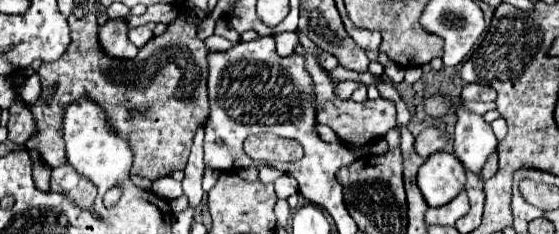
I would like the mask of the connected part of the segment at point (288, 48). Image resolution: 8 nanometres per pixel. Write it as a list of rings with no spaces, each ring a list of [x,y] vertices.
[[[277,33],[275,43],[277,43],[277,53],[281,57],[287,57],[287,55],[295,53],[299,39],[297,39],[297,33]]]

